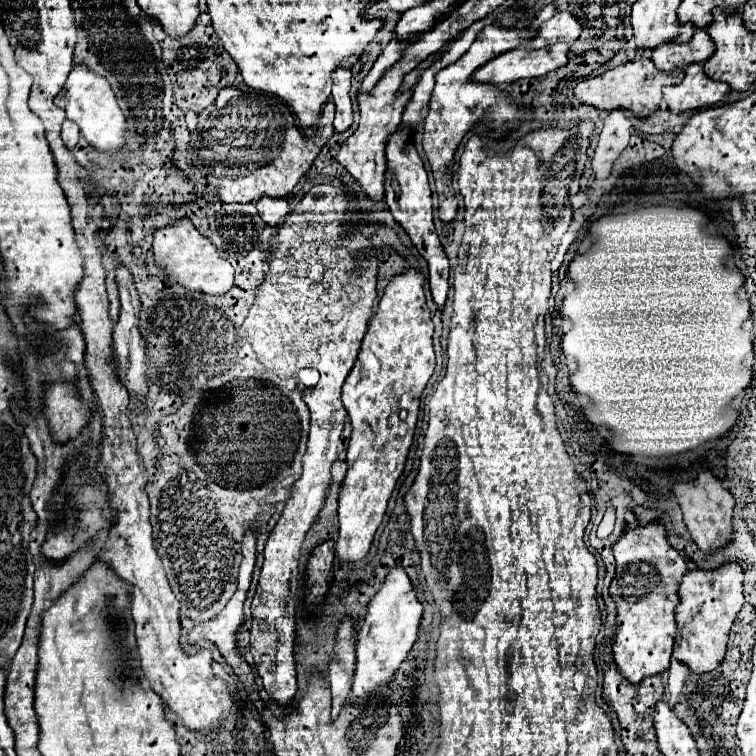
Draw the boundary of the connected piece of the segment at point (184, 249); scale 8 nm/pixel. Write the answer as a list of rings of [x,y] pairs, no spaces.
[[[189,218],[175,220],[173,224],[159,228],[153,240],[155,262],[181,286],[189,290],[199,290],[205,294],[223,294],[233,286],[233,268],[227,260],[217,254],[215,244],[199,234]]]

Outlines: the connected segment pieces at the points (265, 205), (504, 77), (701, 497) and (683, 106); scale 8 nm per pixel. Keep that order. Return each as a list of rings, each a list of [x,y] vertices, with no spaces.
[[[259,198],[255,204],[257,204],[261,218],[269,226],[279,226],[289,212],[289,202],[285,198],[283,200],[281,198]]]
[[[553,44],[547,48],[513,48],[495,56],[485,66],[477,68],[471,76],[473,82],[481,84],[511,84],[519,78],[545,76],[559,66],[565,66],[569,56],[569,44]]]
[[[701,472],[695,482],[679,482],[673,486],[673,494],[683,510],[683,520],[687,524],[687,530],[693,538],[693,542],[703,550],[703,552],[713,552],[727,544],[731,540],[731,514],[733,514],[733,496],[721,486],[721,482],[709,472]]]
[[[691,64],[685,68],[685,78],[681,84],[663,88],[663,100],[669,110],[685,112],[695,108],[707,108],[723,100],[729,92],[725,82],[711,80],[701,64]]]

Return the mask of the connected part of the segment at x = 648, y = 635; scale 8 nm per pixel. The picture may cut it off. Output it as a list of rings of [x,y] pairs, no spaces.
[[[649,522],[629,528],[611,550],[617,560],[617,572],[609,588],[609,594],[617,604],[613,656],[619,672],[635,684],[647,676],[661,674],[669,668],[677,636],[677,586],[687,566],[685,558],[669,544],[667,530],[661,522]]]

